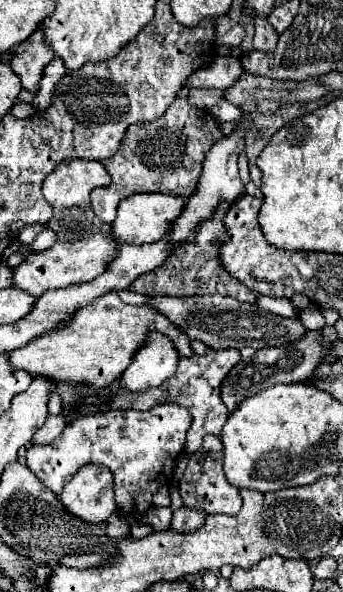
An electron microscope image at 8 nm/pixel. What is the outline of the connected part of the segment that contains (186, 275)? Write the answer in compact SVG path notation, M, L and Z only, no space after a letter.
M221 205L211 221L197 227L193 243L187 243L187 247L179 247L179 251L175 251L175 255L171 255L167 259L167 263L159 265L155 271L139 275L139 279L135 279L135 283L131 283L129 289L135 291L135 293L141 293L141 295L149 295L149 297L153 297L153 295L181 297L181 295L213 295L213 293L219 293L219 295L227 295L227 297L233 297L233 299L239 299L239 301L255 303L259 293L249 291L235 277L227 275L225 267L221 267L219 257L217 257L219 245L215 241L219 237L223 237L223 233L225 233L225 227L221 223L225 211L227 211L227 205Z

